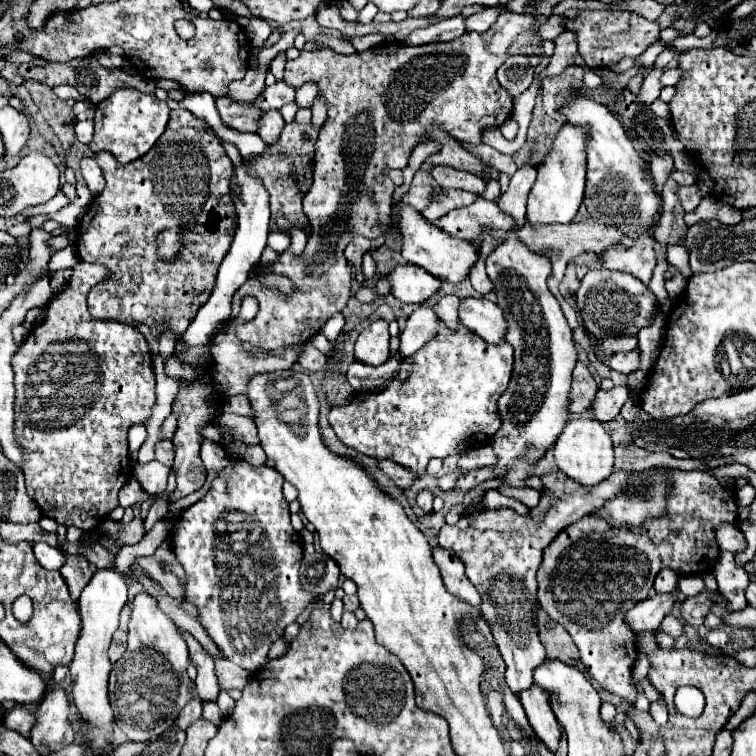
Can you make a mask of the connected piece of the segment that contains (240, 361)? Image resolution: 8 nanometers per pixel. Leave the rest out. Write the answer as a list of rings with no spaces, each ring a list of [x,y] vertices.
[[[247,296],[241,304],[241,312],[239,312],[239,318],[231,324],[225,324],[215,336],[213,336],[213,342],[211,342],[211,354],[213,354],[213,384],[215,388],[223,394],[223,396],[237,396],[237,394],[245,394],[247,392],[247,384],[253,376],[257,374],[267,374],[267,372],[275,372],[275,370],[289,370],[297,356],[299,356],[299,350],[301,346],[289,346],[289,348],[281,348],[281,350],[273,350],[273,352],[263,352],[263,350],[251,350],[251,352],[245,352],[243,350],[243,344],[241,340],[237,340],[237,336],[233,334],[233,326],[239,326],[239,324],[245,324],[249,322],[253,316],[255,316],[255,310],[257,310],[257,300]]]

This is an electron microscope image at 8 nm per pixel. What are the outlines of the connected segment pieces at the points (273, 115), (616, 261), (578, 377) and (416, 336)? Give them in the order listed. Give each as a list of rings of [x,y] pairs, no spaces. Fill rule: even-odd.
[[[269,110],[269,112],[265,112],[263,118],[261,118],[261,122],[259,122],[259,132],[257,132],[257,134],[263,138],[265,144],[273,146],[273,144],[279,140],[283,126],[285,126],[285,120],[283,120],[283,116],[279,114],[279,110]]]
[[[641,236],[635,240],[633,248],[625,246],[609,246],[607,250],[601,252],[597,258],[597,264],[607,270],[619,270],[619,272],[629,272],[637,276],[641,282],[649,284],[651,272],[655,268],[655,250],[653,250],[655,240],[651,236]]]
[[[577,362],[573,370],[573,382],[569,390],[569,412],[581,414],[591,408],[593,398],[597,394],[597,384],[589,372],[589,368],[583,362]]]
[[[419,306],[409,320],[405,322],[405,330],[401,332],[401,356],[415,354],[423,344],[427,344],[435,334],[439,332],[439,320],[437,314],[433,314],[431,308]]]

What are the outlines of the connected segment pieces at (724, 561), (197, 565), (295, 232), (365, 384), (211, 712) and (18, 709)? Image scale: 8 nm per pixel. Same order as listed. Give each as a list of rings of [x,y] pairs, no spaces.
[[[723,552],[715,564],[713,574],[719,582],[719,592],[729,604],[729,610],[743,610],[747,606],[745,586],[749,584],[749,574],[735,564],[735,556]]]
[[[239,460],[235,466],[229,466],[221,478],[213,480],[201,502],[191,506],[191,510],[181,512],[173,530],[173,550],[187,574],[187,598],[197,606],[201,624],[223,656],[249,672],[259,672],[267,666],[269,646],[283,638],[283,630],[295,622],[313,600],[313,596],[303,592],[299,584],[303,542],[289,522],[289,504],[283,500],[281,486],[283,476],[277,474],[277,470],[267,466],[257,468]]]
[[[293,228],[289,234],[291,234],[291,248],[293,248],[293,252],[295,252],[295,254],[301,254],[301,248],[305,248],[305,242],[307,242],[305,230]]]
[[[399,354],[391,356],[381,366],[367,366],[361,362],[353,362],[349,366],[347,380],[355,392],[377,392],[377,390],[383,390],[387,386],[387,382],[397,376],[399,364],[401,364]]]
[[[203,702],[203,718],[209,720],[209,722],[213,722],[215,726],[221,726],[223,716],[221,716],[221,712],[219,712],[217,702]]]
[[[15,706],[15,708],[9,710],[9,712],[5,714],[5,718],[3,718],[3,724],[5,724],[9,730],[15,730],[15,732],[19,732],[19,734],[25,736],[25,738],[29,738],[29,730],[33,728],[33,722],[35,722],[33,712],[25,710],[23,706]]]

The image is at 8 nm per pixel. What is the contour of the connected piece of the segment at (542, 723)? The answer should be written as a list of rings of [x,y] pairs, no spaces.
[[[533,684],[527,690],[519,692],[519,700],[525,708],[525,714],[533,726],[535,734],[541,738],[541,742],[549,750],[557,750],[559,740],[561,740],[561,726],[551,710],[549,692],[545,688],[541,688],[539,684]]]

